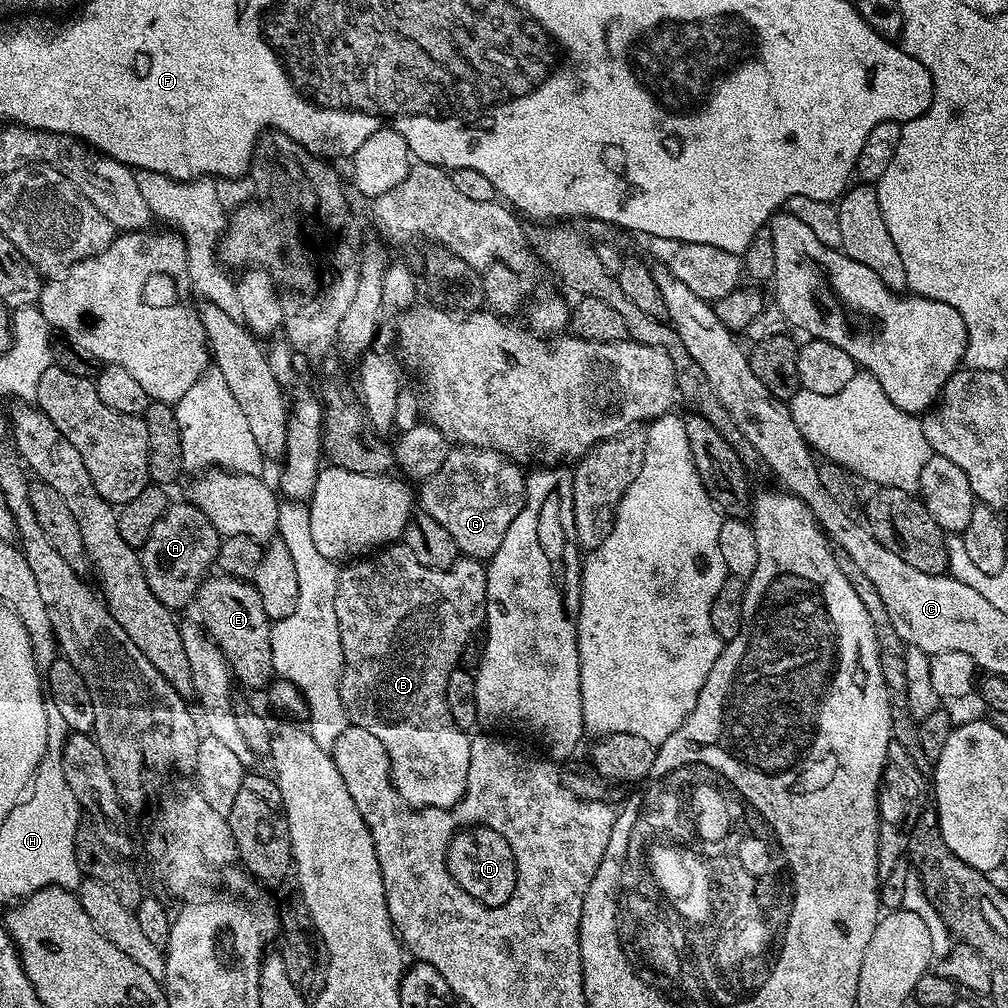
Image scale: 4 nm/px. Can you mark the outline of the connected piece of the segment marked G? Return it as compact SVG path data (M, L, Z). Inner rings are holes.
M484 450L458 451L462 452L451 451L441 469L419 485L418 504L424 507L421 509L427 515L434 518L434 522L450 530L450 538L454 538L465 557L487 562L502 546L506 530L510 530L520 515L522 500L515 496L514 485L496 480L505 464L499 455ZM488 479L496 481L487 484ZM472 483L476 483L476 492L472 489Z

